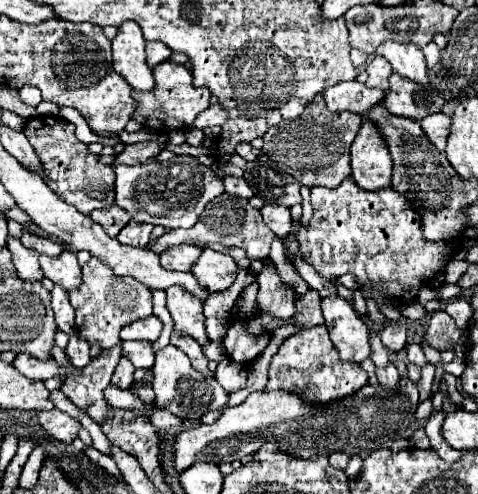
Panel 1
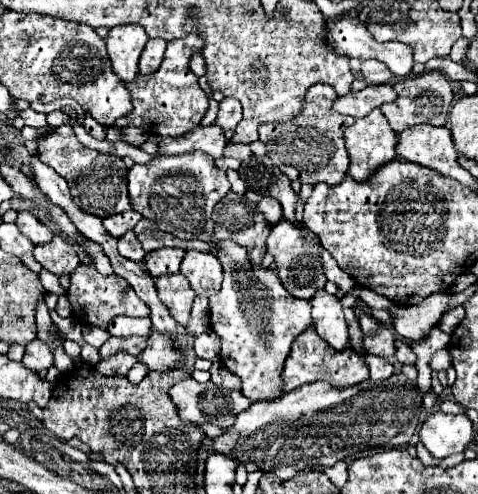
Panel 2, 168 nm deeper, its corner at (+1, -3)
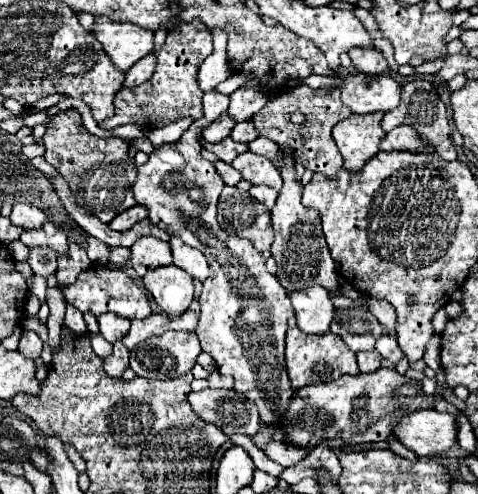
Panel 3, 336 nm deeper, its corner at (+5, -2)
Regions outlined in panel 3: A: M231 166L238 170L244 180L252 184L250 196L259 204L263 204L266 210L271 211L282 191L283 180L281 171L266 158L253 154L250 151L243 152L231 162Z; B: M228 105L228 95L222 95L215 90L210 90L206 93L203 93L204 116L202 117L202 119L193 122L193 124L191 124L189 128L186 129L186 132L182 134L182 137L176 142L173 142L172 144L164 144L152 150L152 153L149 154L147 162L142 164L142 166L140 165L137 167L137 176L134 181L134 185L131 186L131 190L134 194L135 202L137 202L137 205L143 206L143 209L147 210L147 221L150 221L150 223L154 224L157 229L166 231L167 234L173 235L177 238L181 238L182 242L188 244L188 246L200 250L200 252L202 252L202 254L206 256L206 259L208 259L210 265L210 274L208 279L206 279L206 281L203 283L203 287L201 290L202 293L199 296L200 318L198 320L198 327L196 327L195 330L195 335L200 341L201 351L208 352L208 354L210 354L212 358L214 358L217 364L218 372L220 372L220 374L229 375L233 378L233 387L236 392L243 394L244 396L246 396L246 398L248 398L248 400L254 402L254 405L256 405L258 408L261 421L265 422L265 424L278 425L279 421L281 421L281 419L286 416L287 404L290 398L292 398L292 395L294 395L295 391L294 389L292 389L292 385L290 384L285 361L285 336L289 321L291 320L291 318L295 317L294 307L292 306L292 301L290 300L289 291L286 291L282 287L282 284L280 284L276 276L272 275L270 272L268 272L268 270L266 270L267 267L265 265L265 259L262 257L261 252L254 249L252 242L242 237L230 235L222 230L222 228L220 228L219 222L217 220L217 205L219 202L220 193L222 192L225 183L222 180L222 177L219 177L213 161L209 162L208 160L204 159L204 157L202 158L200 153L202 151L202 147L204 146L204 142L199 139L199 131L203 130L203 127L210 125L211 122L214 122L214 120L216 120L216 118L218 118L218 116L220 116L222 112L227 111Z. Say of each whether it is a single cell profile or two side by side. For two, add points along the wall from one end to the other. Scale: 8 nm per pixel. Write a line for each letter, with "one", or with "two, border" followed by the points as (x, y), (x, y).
A: two, border (252, 185), (264, 184), (278, 192)
B: one

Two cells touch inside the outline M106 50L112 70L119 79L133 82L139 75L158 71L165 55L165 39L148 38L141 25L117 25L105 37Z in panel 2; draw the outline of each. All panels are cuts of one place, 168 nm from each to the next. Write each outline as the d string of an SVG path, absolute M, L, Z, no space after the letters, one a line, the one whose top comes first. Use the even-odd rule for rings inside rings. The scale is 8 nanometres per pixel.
M117 25L109 29L104 39L108 57L112 70L125 83L139 78L139 59L148 41L148 35L141 25Z
M149 38L139 59L139 75L151 75L158 71L165 55L167 42L165 39Z

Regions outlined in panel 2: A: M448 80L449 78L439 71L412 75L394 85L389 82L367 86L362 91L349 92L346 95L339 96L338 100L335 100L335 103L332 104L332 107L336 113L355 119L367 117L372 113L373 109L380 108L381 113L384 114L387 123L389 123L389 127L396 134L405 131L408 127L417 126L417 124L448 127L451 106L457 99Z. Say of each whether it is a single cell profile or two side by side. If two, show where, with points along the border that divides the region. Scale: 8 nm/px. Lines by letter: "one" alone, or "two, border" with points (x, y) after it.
A: two, border (393, 85), (393, 90), (397, 96), (392, 102), (385, 102), (379, 107)

